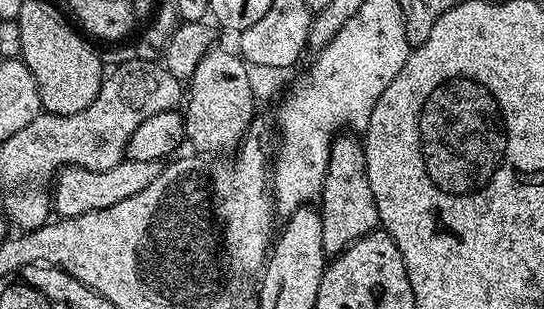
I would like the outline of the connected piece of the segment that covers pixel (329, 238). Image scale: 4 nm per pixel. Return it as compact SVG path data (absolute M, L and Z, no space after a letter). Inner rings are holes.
M342 133L334 139L319 196L319 210L323 221L323 249L329 257L341 254L352 243L370 235L379 227L371 181L367 181L365 149L360 138L352 137L357 138L352 134Z

